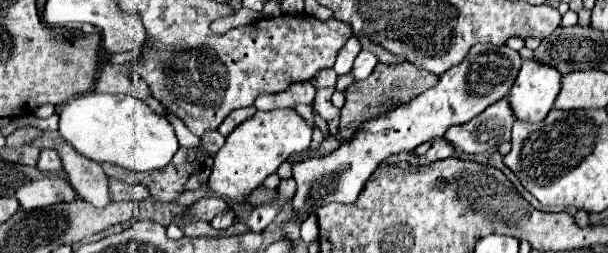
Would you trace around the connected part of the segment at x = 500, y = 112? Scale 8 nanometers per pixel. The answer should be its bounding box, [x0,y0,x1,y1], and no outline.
[445,98,515,154]

